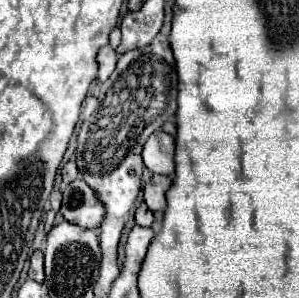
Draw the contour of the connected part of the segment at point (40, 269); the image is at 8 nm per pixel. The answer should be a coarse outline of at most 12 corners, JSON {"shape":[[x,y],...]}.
{"shape":[[36,250],[30,258],[28,278],[44,282],[44,256]]}

